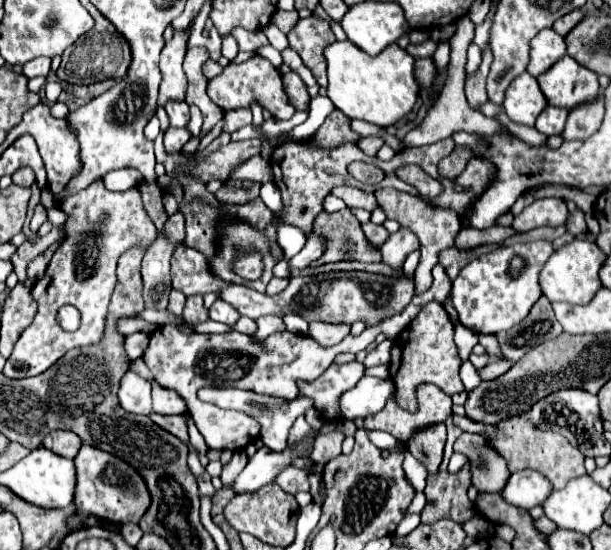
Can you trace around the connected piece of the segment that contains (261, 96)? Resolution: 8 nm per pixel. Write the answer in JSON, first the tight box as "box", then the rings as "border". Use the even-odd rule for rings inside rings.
{"box":[208,55,294,120],"border":[[[254,55],[246,63],[240,63],[240,65],[230,63],[224,69],[222,75],[218,75],[216,79],[210,81],[208,95],[224,111],[226,109],[236,109],[236,107],[248,107],[252,103],[252,99],[258,99],[260,105],[264,109],[268,109],[276,119],[288,120],[294,115],[294,107],[288,103],[288,97],[284,93],[282,73],[262,55]]]}

